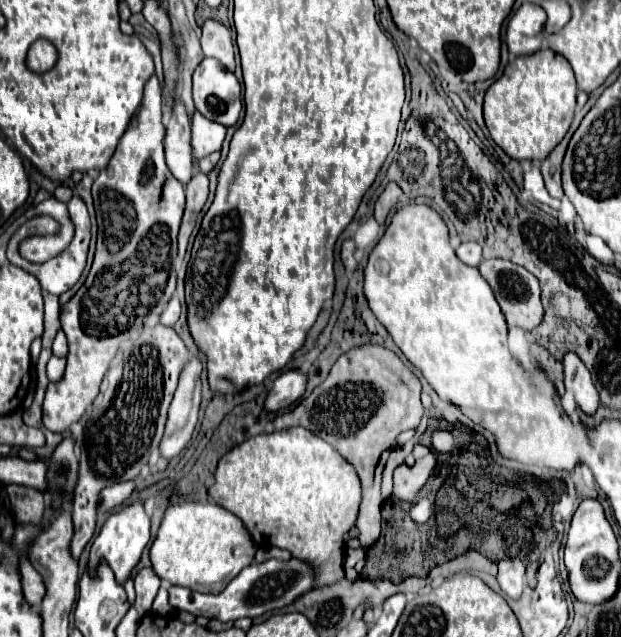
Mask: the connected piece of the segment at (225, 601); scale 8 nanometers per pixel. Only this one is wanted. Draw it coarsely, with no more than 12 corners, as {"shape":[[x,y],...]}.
{"shape":[[300,559],[252,563],[218,595],[170,587],[170,605],[236,621],[314,587]]}

